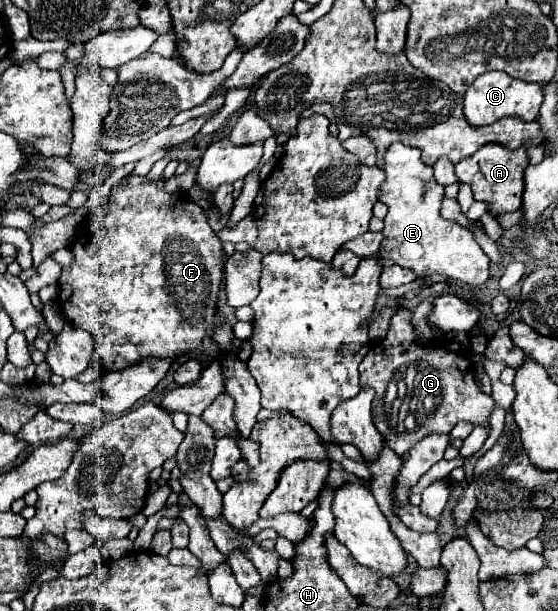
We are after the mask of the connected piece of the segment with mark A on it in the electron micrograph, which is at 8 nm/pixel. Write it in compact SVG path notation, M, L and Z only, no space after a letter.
M484 144L478 152L456 164L456 176L460 178L460 182L472 186L476 200L490 202L492 214L504 214L504 212L514 212L522 206L522 190L524 190L522 174L528 164L530 162L526 156L526 148L518 148L512 152L498 144Z

